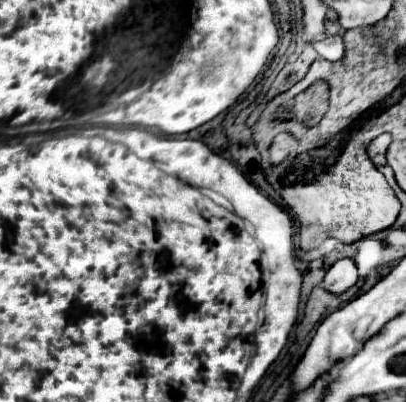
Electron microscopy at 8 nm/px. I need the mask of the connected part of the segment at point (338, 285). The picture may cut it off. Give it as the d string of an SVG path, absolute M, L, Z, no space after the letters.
M340 259L328 269L322 285L326 291L338 295L338 293L344 293L348 287L352 287L356 281L358 281L358 269L356 269L354 261Z

